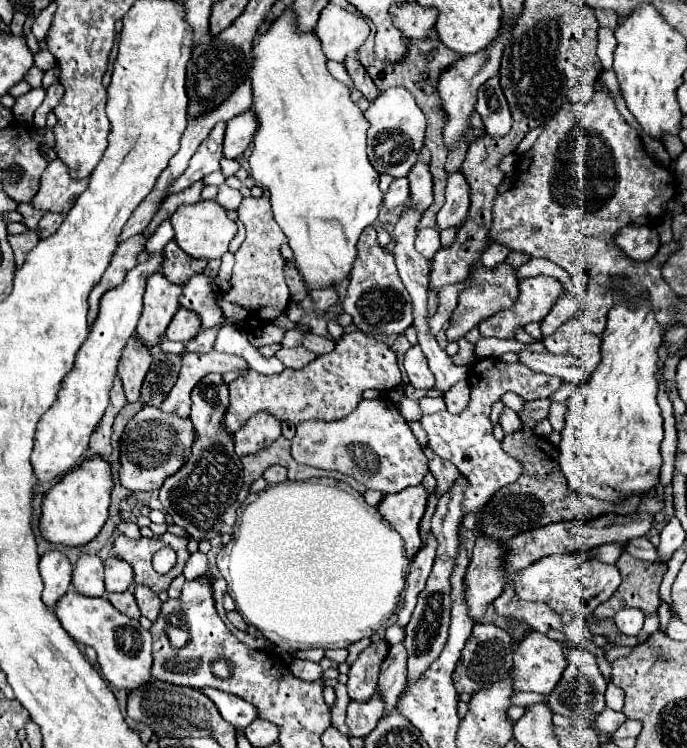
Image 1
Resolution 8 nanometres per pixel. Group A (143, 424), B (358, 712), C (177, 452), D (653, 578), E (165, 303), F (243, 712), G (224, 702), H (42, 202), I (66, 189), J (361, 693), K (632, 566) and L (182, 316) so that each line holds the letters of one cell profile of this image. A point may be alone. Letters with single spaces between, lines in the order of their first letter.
A C
B
D K
E
F G
H I
J
L

